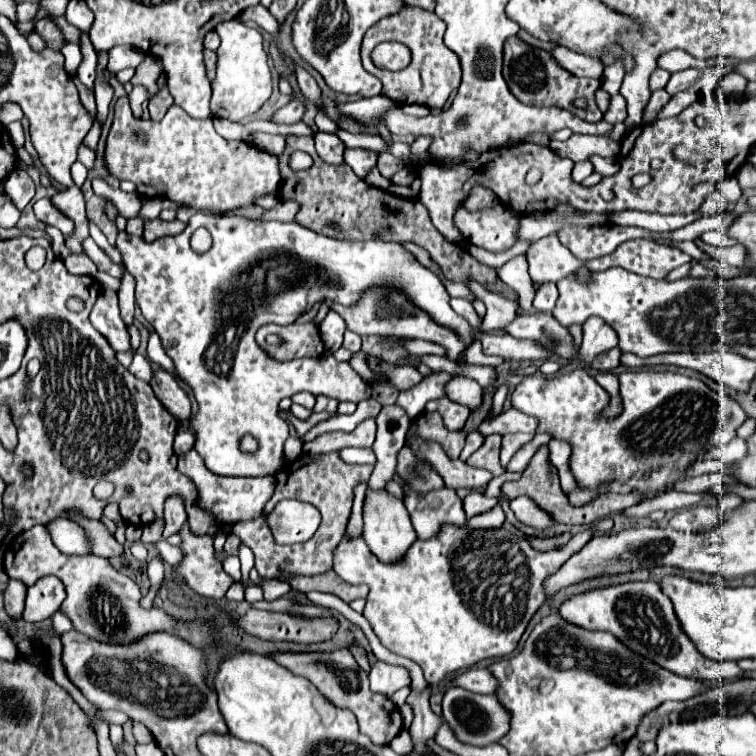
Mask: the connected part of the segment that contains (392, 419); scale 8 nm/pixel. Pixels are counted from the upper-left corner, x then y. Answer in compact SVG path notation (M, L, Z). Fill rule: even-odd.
M398 404L384 406L376 416L378 432L372 450L378 458L368 490L386 490L386 484L394 478L396 454L406 442L406 432L410 428L410 417Z

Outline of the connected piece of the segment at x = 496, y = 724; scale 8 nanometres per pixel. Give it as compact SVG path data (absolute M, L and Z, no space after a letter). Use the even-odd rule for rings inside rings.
M448 688L444 692L444 702L442 702L442 718L444 722L454 730L454 736L464 742L464 744L472 744L472 746L488 746L498 742L500 738L504 738L508 734L510 728L510 712L508 708L504 708L500 704L500 700L490 694L474 694L468 692L464 688Z

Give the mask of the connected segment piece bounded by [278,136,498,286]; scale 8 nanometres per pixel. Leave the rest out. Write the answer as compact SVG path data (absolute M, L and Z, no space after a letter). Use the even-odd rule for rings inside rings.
M286 136L286 152L278 156L280 160L280 174L282 174L282 186L278 190L278 198L282 202L294 200L300 204L300 210L296 214L296 222L330 238L340 238L340 240L376 240L378 236L384 240L392 240L398 244L404 242L414 242L416 246L428 250L430 258L440 266L442 274L452 280L452 282L468 282L476 280L478 284L492 284L498 280L496 268L490 268L482 262L478 262L470 252L460 248L454 242L448 242L440 232L434 228L430 222L428 210L424 204L416 198L402 198L394 196L388 190L378 190L368 186L364 180L360 180L350 166L330 166L320 156L316 154L314 148L314 138L306 136ZM294 150L304 150L314 158L314 166L306 172L292 172L288 168L288 156ZM386 226L394 228L392 234L382 232Z

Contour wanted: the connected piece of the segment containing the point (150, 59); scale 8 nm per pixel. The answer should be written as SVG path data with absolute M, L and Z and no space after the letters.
M146 54L144 62L136 68L136 74L132 76L130 82L132 82L132 84L144 84L144 86L148 86L150 96L154 96L154 94L158 92L158 88L156 88L156 78L160 76L160 72L162 72L160 60L156 60L156 56L148 56L148 54Z

